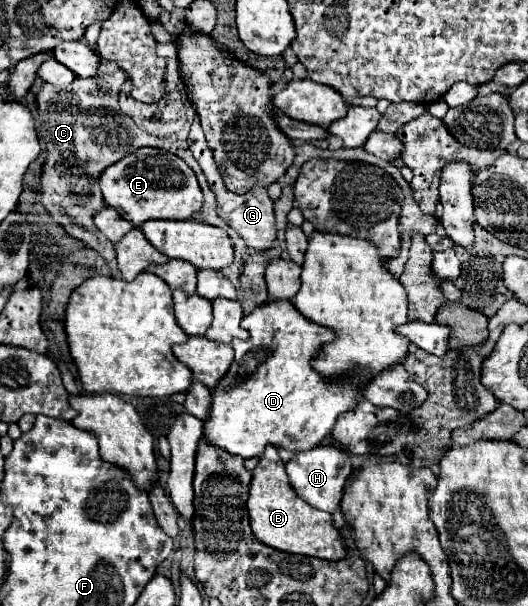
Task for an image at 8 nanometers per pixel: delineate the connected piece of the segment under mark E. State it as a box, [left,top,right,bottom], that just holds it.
[100,148,204,226]

